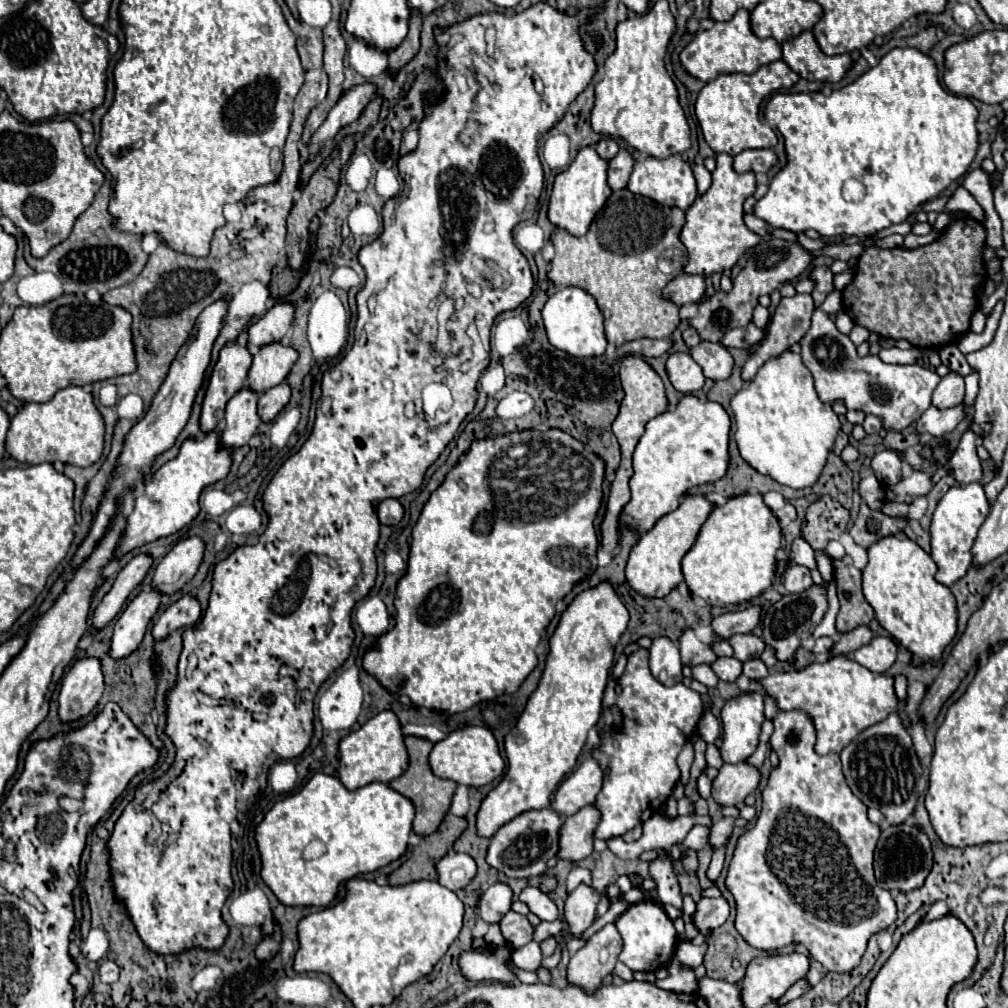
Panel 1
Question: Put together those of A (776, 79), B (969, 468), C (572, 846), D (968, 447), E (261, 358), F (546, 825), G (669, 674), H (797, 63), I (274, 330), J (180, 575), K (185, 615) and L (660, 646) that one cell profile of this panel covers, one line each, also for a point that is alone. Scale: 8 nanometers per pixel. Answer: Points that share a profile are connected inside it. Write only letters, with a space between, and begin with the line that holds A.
A
B D
C
E
F
G L
H
I
J
K

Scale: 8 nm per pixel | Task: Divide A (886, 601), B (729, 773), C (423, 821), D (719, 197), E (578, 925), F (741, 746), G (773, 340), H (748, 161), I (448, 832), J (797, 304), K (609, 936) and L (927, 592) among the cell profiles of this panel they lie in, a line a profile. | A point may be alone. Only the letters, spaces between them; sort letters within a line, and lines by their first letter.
A L
B
C
D
E
F
G J
H
I
K

